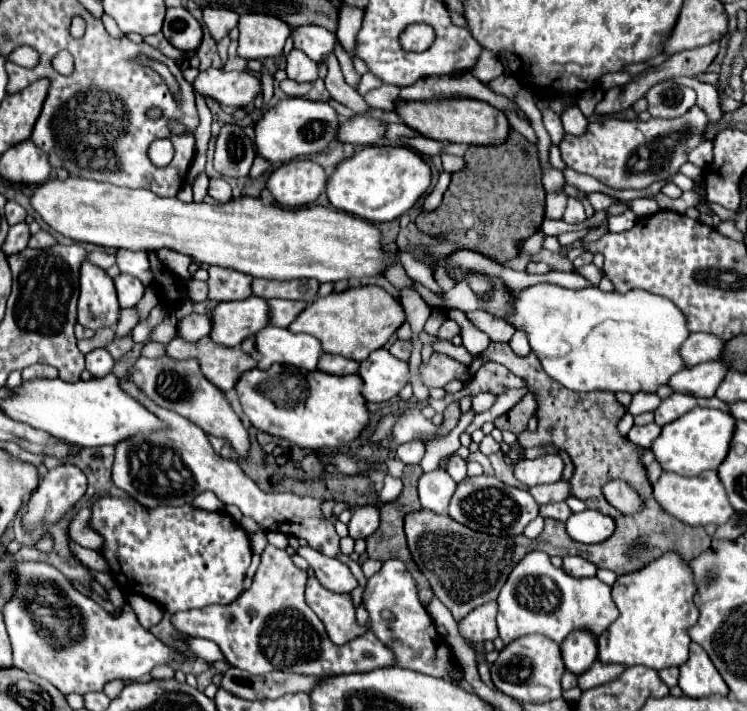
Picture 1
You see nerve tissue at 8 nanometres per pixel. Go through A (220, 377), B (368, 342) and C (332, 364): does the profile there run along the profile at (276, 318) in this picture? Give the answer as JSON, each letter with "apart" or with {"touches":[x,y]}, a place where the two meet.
{"A":"apart","B":{"touches":[296,315]},"C":"apart"}

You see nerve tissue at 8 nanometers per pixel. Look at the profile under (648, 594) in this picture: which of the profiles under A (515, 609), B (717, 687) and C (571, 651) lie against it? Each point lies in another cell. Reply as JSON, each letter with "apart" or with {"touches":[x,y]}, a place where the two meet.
{"A":{"touches":[617,610]},"B":{"touches":[688,655]},"C":{"touches":[597,648]}}

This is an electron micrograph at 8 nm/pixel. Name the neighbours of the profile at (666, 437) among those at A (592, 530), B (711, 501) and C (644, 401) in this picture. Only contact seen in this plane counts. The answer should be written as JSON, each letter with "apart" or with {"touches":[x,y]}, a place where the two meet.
{"A":"apart","B":{"touches":[686,476]},"C":"apart"}

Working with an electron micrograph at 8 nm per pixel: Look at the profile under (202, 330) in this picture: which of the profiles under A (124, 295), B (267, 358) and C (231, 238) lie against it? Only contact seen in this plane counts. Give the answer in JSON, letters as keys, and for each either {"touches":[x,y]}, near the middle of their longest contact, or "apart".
{"A":"apart","B":"apart","C":"apart"}

